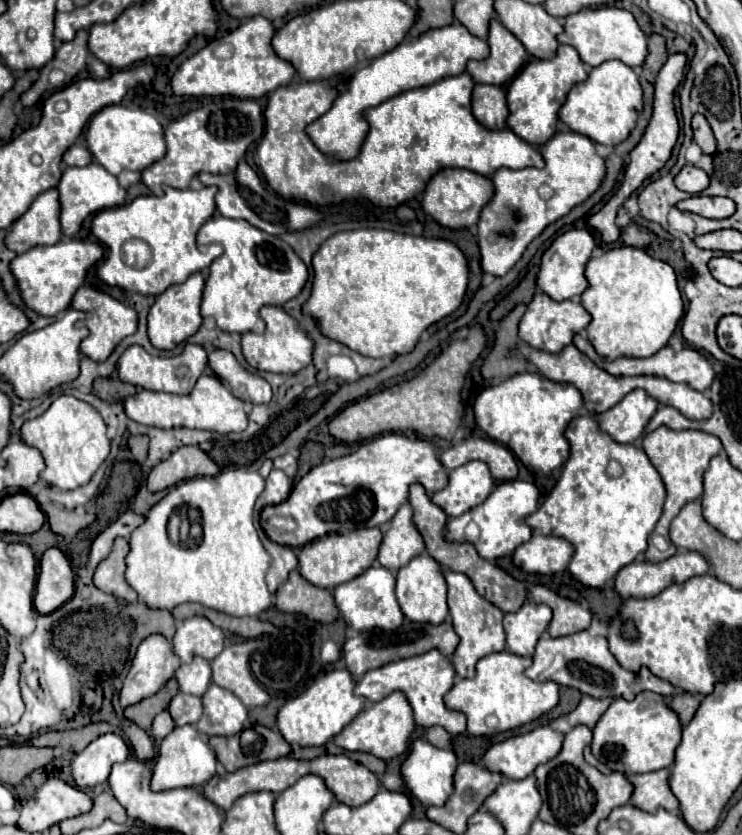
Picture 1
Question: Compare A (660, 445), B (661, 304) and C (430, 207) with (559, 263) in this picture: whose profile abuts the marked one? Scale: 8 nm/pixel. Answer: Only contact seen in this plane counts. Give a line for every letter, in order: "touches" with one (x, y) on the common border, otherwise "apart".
A: apart
B: touches (586, 277)
C: apart

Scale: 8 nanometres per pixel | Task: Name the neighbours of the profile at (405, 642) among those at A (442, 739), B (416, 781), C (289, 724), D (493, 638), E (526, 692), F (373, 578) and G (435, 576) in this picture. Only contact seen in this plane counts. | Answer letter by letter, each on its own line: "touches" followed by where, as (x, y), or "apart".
A: apart
B: apart
C: touches (350, 672)
D: touches (457, 634)
E: apart
F: touches (382, 629)
G: touches (426, 621)

